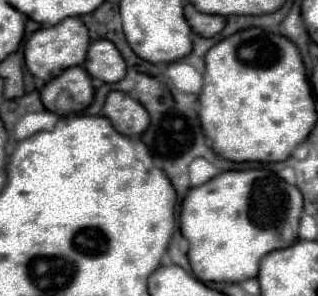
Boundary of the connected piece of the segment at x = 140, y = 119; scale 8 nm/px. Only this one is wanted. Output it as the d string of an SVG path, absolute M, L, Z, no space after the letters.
M125 92L107 94L103 116L107 116L113 122L115 130L125 136L141 136L143 130L147 130L149 126L149 114L143 104L133 100Z

